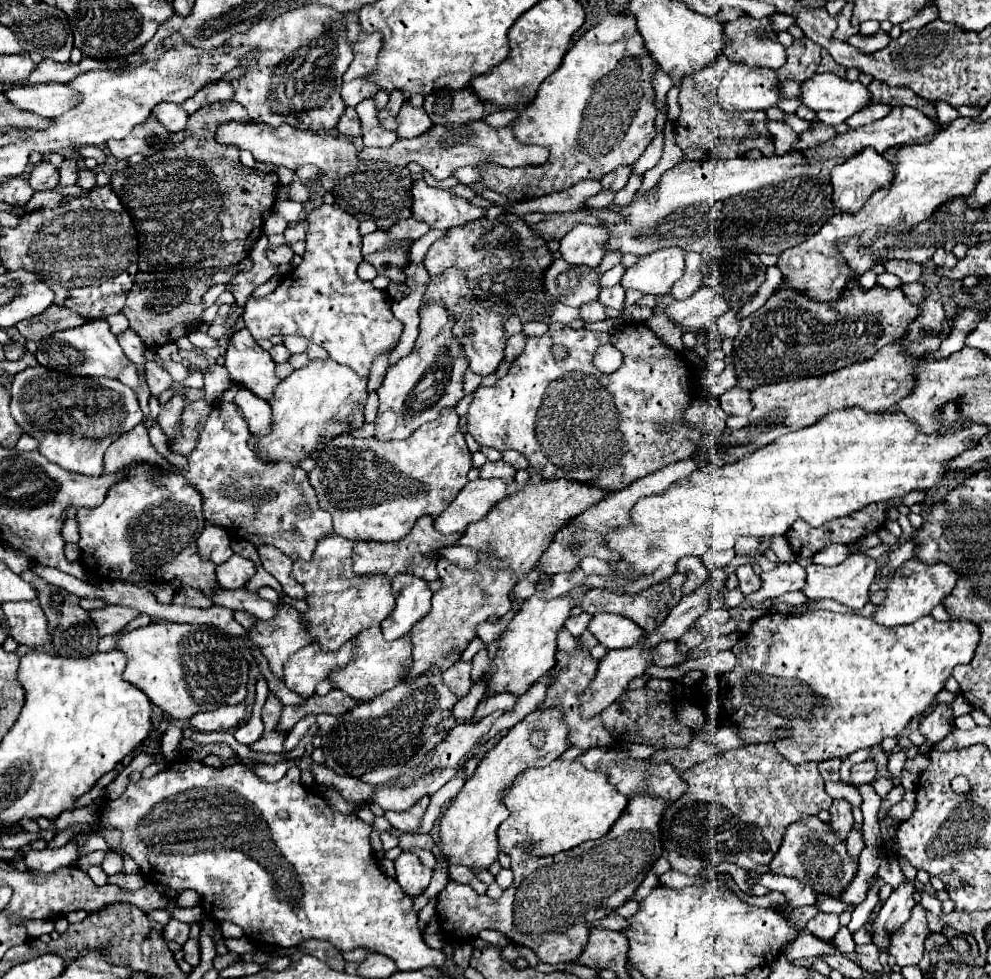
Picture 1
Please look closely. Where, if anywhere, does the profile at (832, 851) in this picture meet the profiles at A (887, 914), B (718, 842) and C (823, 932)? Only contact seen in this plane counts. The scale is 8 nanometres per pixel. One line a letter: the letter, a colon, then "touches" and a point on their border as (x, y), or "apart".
A: apart
B: touches (785, 831)
C: apart

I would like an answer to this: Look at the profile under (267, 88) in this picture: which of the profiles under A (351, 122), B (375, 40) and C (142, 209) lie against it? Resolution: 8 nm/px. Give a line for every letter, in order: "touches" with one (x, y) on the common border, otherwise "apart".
A: touches (340, 117)
B: touches (351, 61)
C: touches (243, 108)

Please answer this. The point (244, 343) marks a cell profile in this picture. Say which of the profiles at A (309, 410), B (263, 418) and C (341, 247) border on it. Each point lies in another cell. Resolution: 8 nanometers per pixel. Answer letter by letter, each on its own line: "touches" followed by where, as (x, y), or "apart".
A: touches (273, 392)
B: touches (256, 394)
C: touches (250, 333)

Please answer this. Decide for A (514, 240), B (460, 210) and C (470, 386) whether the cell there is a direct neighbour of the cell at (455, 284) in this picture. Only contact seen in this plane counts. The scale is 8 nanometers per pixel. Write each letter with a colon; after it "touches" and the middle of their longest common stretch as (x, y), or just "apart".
A: touches (465, 276)
B: apart
C: touches (475, 373)

